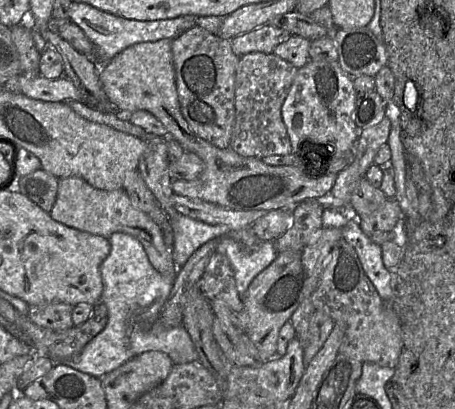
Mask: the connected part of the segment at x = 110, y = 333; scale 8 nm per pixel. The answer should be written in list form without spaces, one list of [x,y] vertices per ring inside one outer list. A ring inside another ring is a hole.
[[[115,232],[108,240],[110,253],[100,266],[103,280],[100,301],[108,310],[107,324],[80,353],[60,363],[101,379],[147,351],[161,351],[170,356],[174,364],[197,361],[198,353],[183,325],[166,327],[161,322],[161,309],[171,292],[173,278],[161,275],[152,266],[143,246],[133,236]]]

